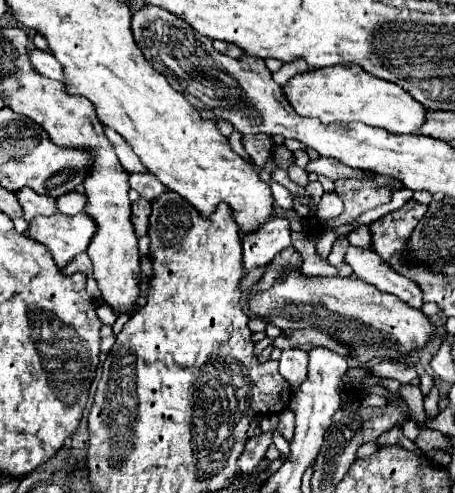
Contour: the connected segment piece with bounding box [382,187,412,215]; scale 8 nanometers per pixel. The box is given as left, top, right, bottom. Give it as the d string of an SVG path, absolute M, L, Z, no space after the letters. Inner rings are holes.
M406 187L394 189L394 191L392 191L392 201L390 201L386 207L382 207L382 213L388 215L390 211L400 209L400 207L402 207L406 201L410 201L410 199L412 199L412 191L410 191L410 189L406 189Z

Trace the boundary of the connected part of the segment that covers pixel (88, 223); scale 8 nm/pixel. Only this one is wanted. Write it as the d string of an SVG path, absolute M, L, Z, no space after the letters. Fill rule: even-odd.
M54 213L50 217L34 217L24 235L44 245L52 253L56 265L64 267L76 255L86 251L94 231L96 225L92 225L92 219L86 213Z

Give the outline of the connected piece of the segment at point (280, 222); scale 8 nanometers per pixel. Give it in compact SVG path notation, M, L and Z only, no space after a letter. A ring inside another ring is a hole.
M272 217L264 225L260 225L254 233L242 237L244 249L244 271L250 273L254 269L266 267L276 253L290 245L290 225L286 219Z

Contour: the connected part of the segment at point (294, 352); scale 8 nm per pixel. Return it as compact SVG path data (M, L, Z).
M288 349L282 351L280 357L280 375L288 379L288 383L292 387L298 387L300 381L304 381L306 377L306 365L308 365L308 353L302 349Z

